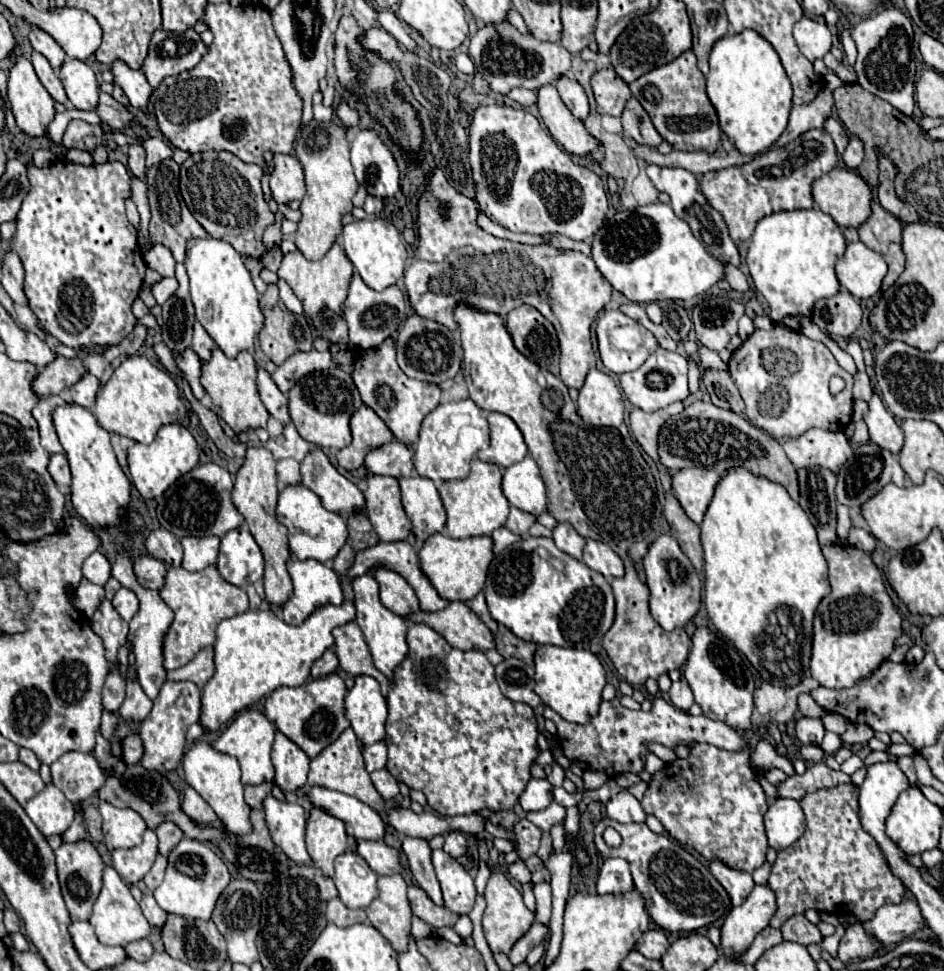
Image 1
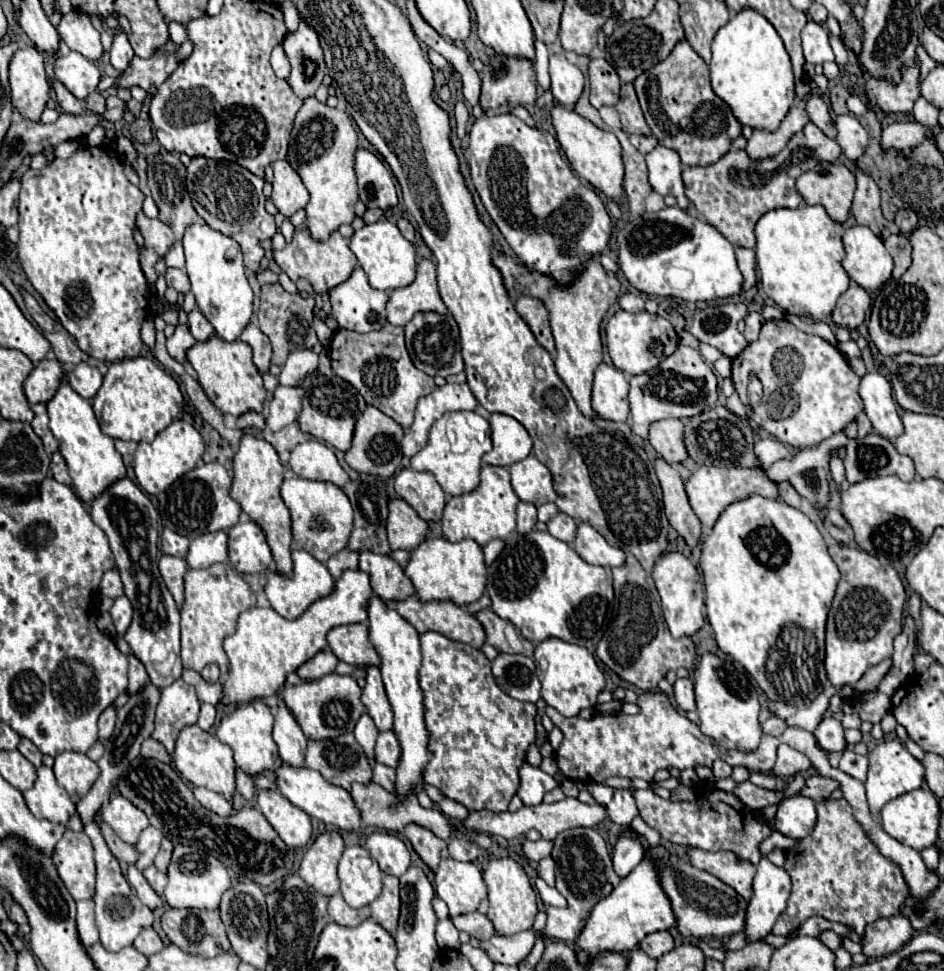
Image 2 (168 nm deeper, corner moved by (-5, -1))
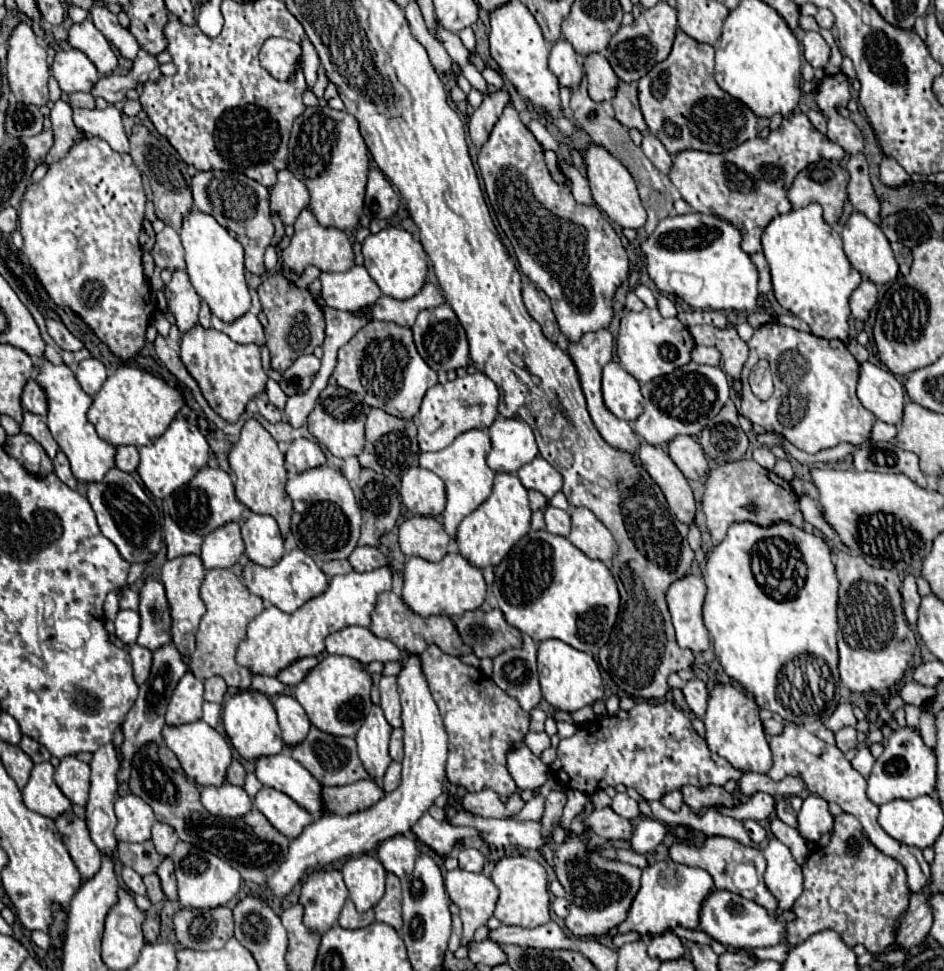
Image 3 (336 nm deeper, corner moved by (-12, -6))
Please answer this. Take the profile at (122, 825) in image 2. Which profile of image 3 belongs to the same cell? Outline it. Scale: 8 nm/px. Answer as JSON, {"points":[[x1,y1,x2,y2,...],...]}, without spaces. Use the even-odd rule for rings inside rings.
{"points":[[136,794,120,796,114,804,118,824,114,828,116,840,144,842,150,840,150,828,154,824,152,808]]}

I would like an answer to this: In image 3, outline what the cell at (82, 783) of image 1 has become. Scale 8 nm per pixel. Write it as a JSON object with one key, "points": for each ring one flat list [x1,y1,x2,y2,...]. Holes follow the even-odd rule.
{"points":[[66,756,56,768,54,780,62,794,78,806,86,806,90,790,90,766,76,756]]}

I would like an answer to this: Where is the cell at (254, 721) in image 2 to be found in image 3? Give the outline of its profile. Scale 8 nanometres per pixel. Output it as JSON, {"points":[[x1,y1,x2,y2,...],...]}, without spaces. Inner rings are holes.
{"points":[[242,690,234,694,232,698,226,700,222,718,224,718,224,728,226,728,228,738,246,760,256,760,256,756,280,754,284,750,284,740,278,726,276,710,266,694,256,692,256,690]]}

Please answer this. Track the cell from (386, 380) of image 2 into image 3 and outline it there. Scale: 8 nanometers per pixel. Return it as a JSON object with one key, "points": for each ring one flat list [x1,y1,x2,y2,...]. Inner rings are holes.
{"points":[[370,322,340,348,338,366,332,374,338,386,356,392,368,406,380,408,392,416,412,420,420,410,424,392,438,384,436,372,418,354,412,330,394,322]]}

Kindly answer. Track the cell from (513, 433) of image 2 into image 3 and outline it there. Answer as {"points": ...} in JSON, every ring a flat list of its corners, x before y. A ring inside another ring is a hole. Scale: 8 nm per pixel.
{"points":[[498,416,496,422,488,428,488,436,492,448,486,456,486,462,494,472,516,474,538,454,532,428,526,422]]}

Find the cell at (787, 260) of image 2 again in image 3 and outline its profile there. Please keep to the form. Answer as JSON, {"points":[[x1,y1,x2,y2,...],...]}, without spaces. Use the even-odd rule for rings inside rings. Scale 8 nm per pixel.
{"points":[[808,204,776,216,762,234,762,248,772,270,774,296,780,306,804,320,812,334,844,342,850,332,848,298,858,288,862,276,848,262,840,234,824,222,820,204]]}

